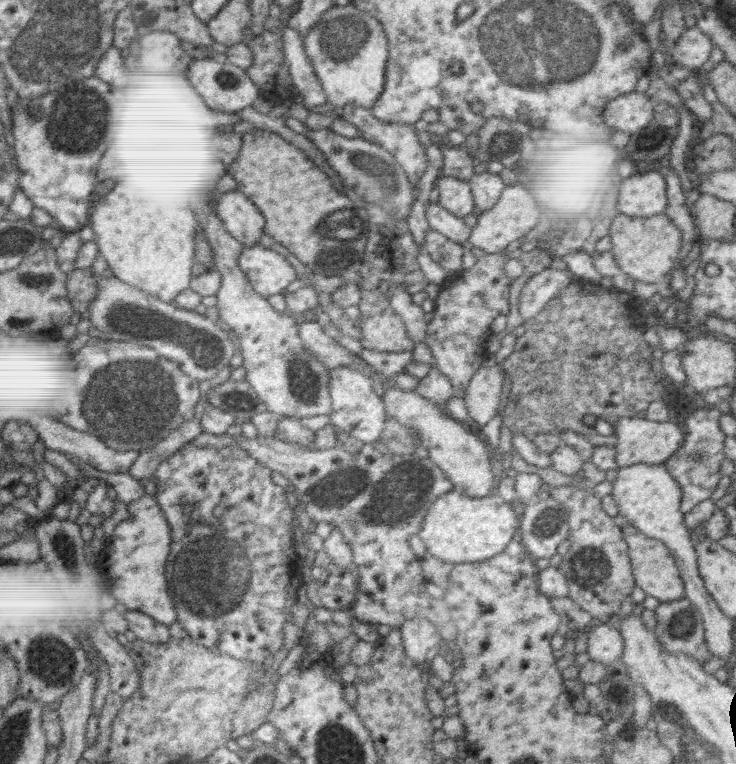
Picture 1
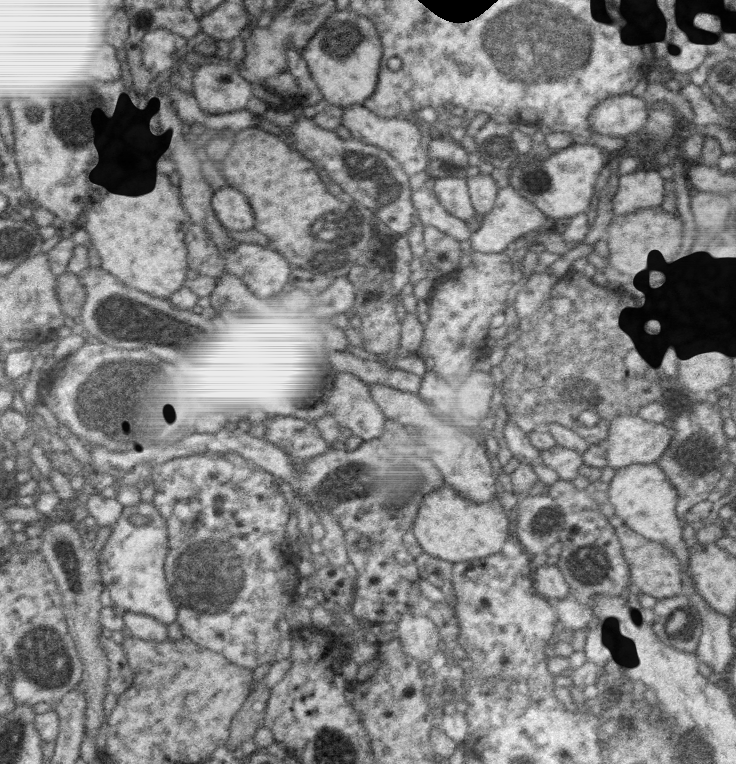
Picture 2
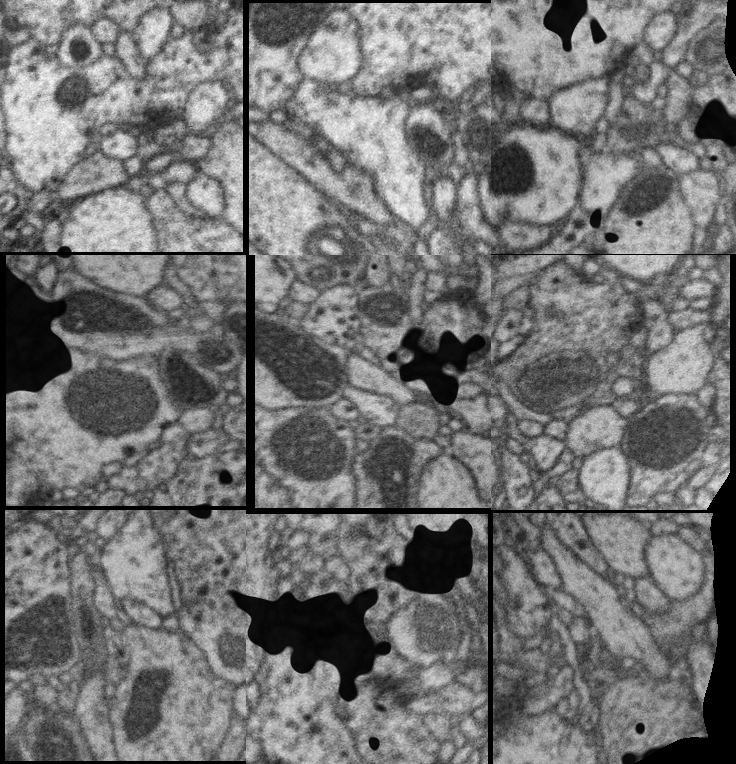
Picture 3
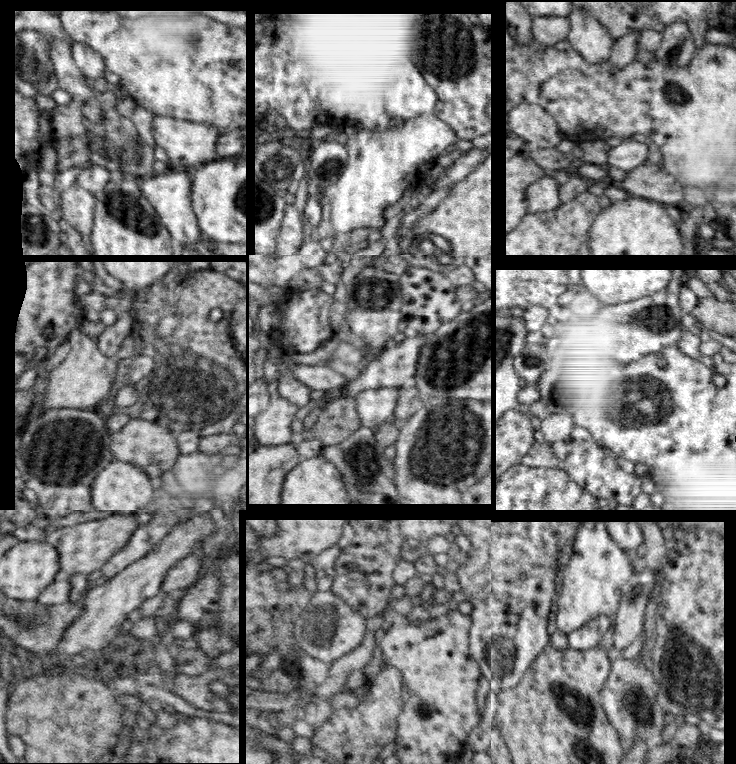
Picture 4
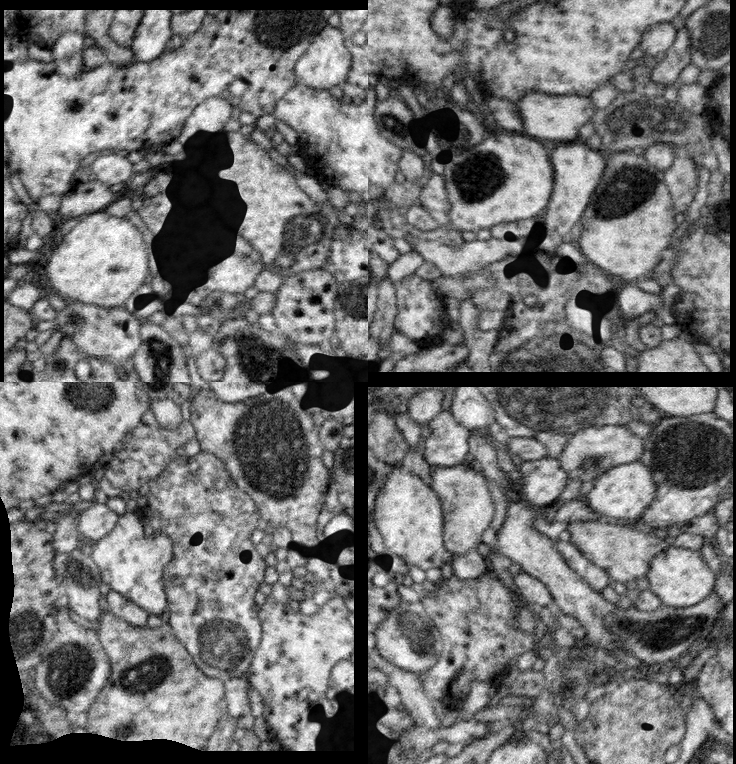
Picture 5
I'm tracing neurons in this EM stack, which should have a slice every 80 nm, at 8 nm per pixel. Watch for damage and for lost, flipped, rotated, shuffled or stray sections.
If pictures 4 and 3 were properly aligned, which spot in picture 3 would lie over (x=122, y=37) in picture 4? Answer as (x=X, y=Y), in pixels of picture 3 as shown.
(x=622, y=7)

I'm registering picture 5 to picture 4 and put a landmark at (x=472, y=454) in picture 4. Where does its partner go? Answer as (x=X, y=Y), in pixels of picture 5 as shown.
(x=253, y=461)

